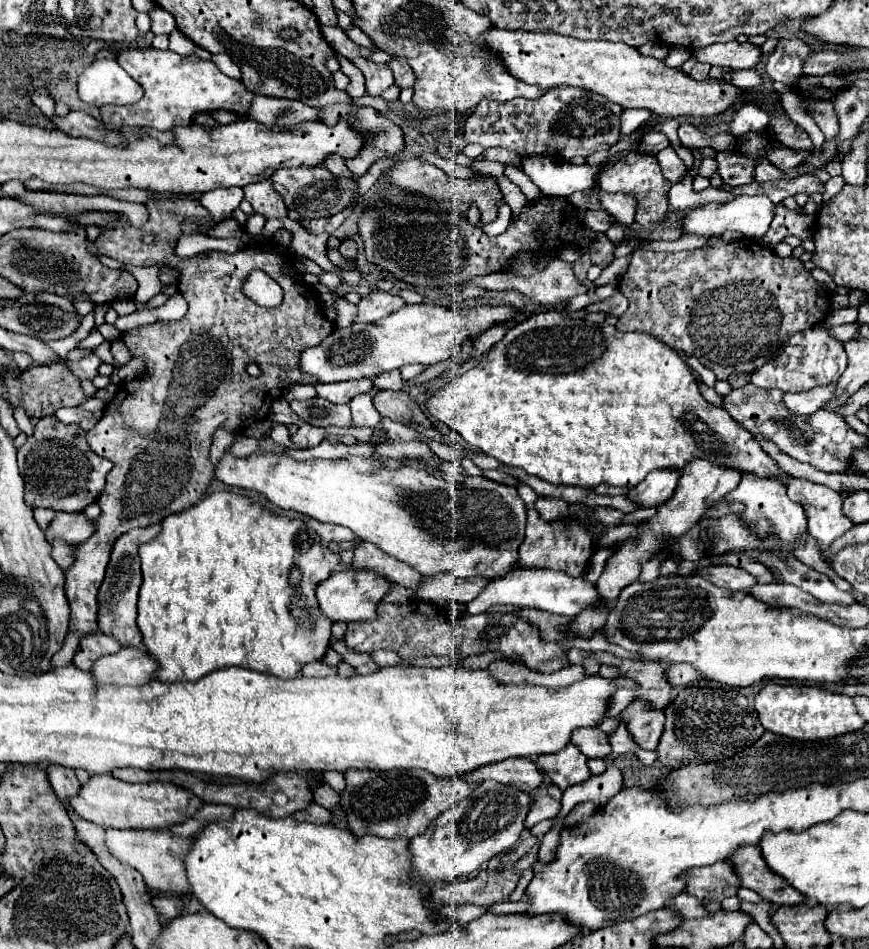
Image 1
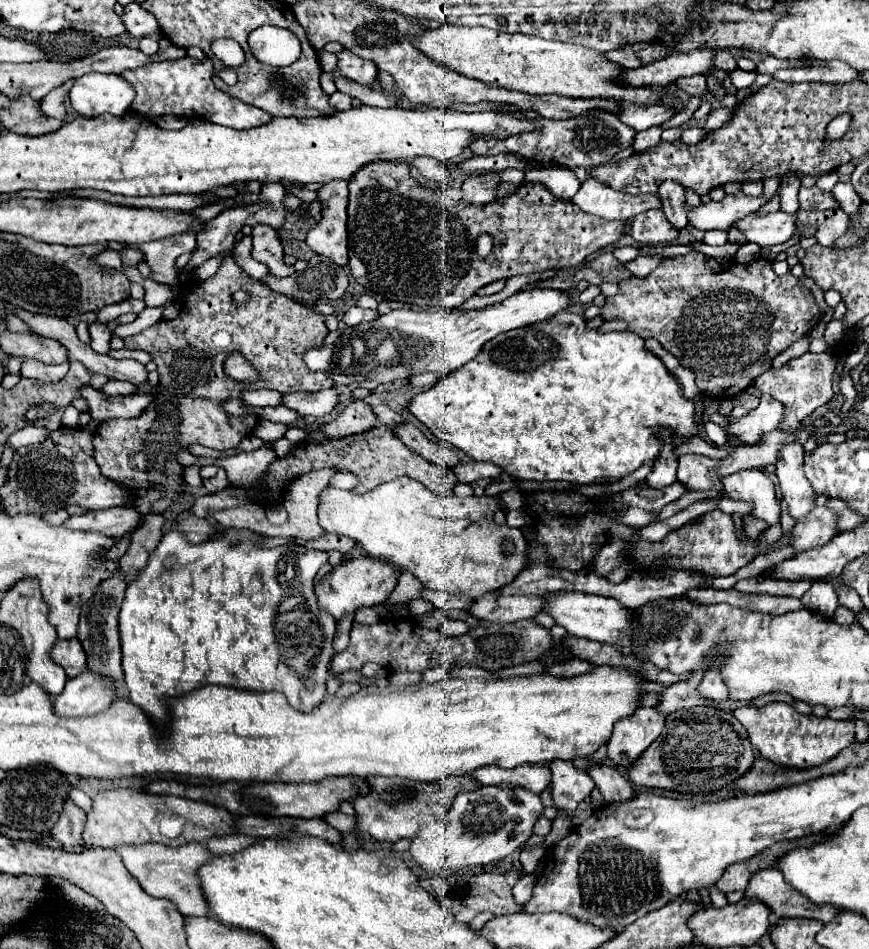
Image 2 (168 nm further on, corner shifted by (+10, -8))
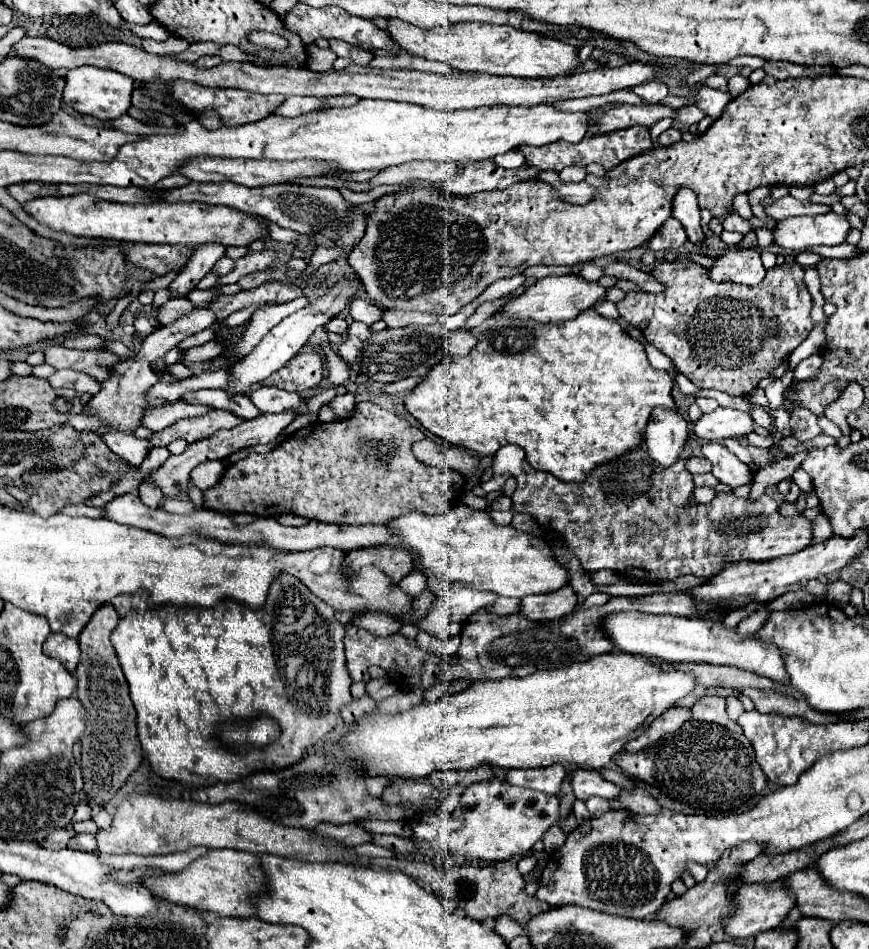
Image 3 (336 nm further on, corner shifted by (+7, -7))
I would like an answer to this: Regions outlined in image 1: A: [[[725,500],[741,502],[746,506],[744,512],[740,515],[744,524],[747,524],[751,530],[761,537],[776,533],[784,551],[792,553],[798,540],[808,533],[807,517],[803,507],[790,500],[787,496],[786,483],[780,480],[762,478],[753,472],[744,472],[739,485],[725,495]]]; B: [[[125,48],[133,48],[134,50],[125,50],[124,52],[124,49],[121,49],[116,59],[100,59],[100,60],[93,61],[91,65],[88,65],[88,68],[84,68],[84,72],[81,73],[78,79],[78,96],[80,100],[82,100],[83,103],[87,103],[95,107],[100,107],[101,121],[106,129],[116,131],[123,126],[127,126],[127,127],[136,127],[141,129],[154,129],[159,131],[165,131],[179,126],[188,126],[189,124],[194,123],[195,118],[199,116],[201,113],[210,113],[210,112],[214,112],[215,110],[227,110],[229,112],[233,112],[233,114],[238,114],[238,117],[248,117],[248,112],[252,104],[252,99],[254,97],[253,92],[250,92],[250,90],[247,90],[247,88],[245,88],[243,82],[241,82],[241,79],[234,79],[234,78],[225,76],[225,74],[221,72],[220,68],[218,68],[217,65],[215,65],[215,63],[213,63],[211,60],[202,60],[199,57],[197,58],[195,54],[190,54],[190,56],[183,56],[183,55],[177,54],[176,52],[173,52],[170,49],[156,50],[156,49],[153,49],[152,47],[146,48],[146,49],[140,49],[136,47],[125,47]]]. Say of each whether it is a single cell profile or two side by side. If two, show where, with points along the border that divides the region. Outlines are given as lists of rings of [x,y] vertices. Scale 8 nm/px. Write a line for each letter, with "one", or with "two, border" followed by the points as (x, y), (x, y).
A: one
B: two, border (116, 58), (116, 61), (140, 85), (143, 94), (132, 104), (105, 104), (100, 107)

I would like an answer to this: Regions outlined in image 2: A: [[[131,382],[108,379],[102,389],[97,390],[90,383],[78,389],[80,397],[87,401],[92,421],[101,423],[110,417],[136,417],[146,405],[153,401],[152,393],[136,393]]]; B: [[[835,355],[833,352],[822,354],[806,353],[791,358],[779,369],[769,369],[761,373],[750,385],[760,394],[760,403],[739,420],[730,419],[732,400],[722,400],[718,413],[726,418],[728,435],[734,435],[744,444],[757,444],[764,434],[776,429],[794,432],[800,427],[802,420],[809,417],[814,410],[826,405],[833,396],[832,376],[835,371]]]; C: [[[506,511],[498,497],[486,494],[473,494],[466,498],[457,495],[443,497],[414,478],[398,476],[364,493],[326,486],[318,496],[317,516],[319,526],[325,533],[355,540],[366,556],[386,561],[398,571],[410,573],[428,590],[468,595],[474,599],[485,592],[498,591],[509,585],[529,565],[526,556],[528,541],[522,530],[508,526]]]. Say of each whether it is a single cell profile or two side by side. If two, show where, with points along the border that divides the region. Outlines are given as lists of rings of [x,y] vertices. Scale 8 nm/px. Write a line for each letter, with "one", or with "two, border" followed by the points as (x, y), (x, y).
A: two, border (99, 390), (109, 396), (135, 393)
B: two, border (760, 395), (770, 395), (783, 404), (784, 417), (779, 424), (780, 428)
C: one

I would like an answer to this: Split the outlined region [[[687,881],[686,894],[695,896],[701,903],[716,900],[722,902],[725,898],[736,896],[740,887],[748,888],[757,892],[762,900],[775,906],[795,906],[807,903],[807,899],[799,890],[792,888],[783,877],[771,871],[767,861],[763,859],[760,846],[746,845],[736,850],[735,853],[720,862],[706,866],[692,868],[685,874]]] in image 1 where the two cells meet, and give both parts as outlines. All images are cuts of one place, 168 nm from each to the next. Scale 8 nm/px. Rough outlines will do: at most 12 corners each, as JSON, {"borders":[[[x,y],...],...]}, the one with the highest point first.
{"borders":[[[760,846],[727,858],[740,887],[775,906],[807,903],[799,890],[771,871]],[[728,860],[692,868],[686,894],[701,903],[736,896]]]}

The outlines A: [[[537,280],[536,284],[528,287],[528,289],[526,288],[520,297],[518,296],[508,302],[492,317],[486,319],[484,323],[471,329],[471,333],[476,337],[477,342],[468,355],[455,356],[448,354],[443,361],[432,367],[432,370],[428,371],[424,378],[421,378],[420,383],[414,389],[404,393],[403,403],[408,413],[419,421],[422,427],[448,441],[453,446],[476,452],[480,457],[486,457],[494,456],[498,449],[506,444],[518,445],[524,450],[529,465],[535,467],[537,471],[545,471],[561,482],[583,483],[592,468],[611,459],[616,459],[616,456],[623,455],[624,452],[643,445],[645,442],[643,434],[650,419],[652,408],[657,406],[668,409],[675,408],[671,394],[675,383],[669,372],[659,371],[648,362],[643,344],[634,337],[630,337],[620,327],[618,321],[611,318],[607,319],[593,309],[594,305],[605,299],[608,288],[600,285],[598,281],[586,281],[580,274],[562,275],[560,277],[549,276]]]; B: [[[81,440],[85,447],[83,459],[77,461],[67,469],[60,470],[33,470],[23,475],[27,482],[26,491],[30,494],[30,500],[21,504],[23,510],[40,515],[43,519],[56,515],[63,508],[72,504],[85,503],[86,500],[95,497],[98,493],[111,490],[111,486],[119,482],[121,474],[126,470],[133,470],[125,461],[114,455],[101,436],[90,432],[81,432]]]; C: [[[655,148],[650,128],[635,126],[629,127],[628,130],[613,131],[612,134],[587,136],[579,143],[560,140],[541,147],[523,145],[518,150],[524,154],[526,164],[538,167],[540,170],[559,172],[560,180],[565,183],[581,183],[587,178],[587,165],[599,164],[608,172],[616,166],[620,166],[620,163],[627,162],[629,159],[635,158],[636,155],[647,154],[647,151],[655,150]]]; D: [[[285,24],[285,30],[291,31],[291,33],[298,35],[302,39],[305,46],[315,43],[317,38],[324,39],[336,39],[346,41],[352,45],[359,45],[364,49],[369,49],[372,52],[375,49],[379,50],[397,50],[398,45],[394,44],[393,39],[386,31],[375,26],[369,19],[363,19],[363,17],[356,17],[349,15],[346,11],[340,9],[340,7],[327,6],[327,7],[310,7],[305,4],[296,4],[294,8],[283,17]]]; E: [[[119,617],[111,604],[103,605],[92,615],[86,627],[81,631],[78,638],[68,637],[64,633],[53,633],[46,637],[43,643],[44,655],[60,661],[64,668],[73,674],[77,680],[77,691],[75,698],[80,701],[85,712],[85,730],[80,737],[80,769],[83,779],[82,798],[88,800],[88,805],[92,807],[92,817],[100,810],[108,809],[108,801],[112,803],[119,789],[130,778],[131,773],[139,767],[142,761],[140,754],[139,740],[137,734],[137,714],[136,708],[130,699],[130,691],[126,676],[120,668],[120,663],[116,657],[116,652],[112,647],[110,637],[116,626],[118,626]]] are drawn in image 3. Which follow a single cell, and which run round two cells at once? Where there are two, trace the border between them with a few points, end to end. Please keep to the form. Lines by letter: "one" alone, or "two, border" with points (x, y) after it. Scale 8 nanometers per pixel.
A: two, border (592, 308), (583, 310), (573, 318), (561, 322), (538, 322), (513, 317), (498, 311)
B: one
C: two, border (585, 166), (572, 164), (564, 166), (558, 171)
D: one
E: two, border (77, 638), (80, 654), (74, 674)

